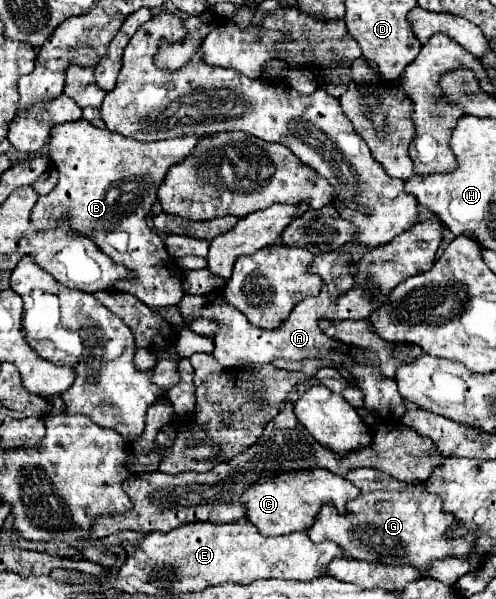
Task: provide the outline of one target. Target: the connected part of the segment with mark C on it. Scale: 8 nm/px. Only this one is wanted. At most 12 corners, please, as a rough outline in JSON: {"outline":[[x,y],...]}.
{"outline":[[326,469],[262,477],[242,493],[262,535],[306,531],[360,491]]}

